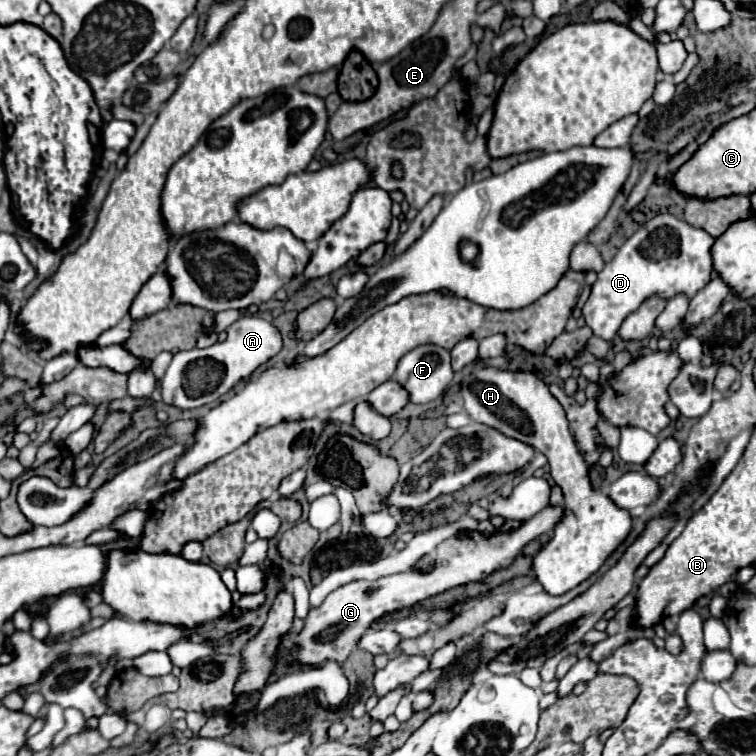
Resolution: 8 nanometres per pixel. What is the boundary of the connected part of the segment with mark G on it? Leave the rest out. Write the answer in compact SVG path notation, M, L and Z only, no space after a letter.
M548 505L532 519L524 521L524 525L518 529L496 531L492 535L474 531L474 535L454 535L454 539L446 539L446 543L440 543L436 547L436 565L430 573L404 571L380 577L376 581L350 581L346 585L340 585L324 599L320 607L310 609L304 621L304 631L300 635L288 635L282 641L280 651L290 649L292 645L300 645L300 649L294 651L294 659L302 665L320 665L326 659L344 663L350 657L350 653L358 647L358 639L368 631L368 627L374 621L382 619L392 611L410 609L412 605L428 597L440 595L448 589L454 589L458 585L484 581L498 567L508 567L530 541L544 533L552 533L558 525L558 519L562 519L562 505Z

